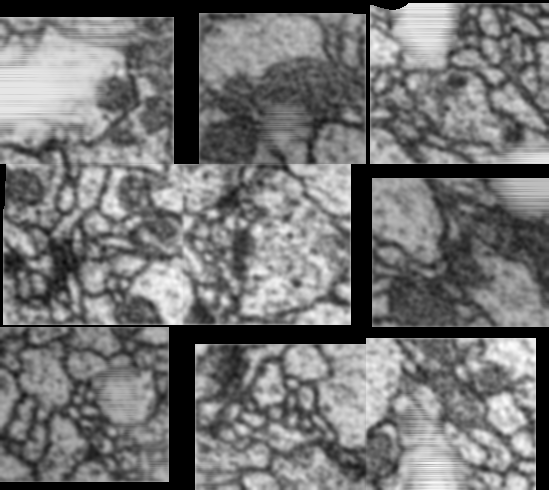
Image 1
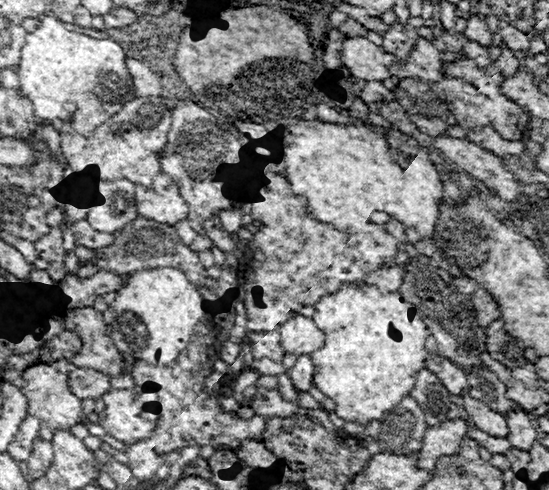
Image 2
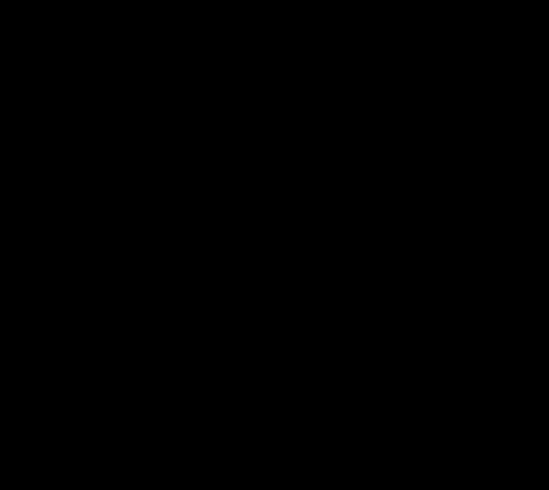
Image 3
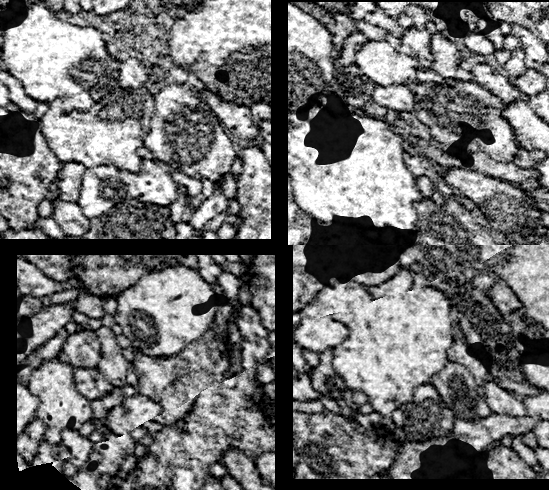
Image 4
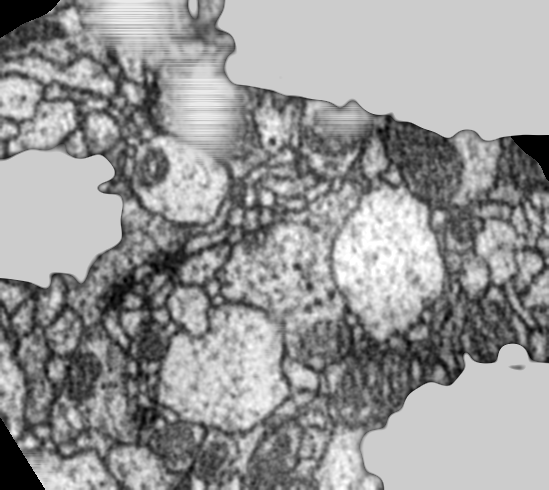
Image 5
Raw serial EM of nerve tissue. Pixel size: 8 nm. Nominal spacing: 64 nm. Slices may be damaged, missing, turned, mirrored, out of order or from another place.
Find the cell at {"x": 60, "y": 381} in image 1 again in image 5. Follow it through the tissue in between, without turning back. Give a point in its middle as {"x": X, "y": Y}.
{"x": 39, "y": 140}

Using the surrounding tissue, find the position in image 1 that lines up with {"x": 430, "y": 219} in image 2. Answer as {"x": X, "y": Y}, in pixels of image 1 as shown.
{"x": 426, "y": 245}

